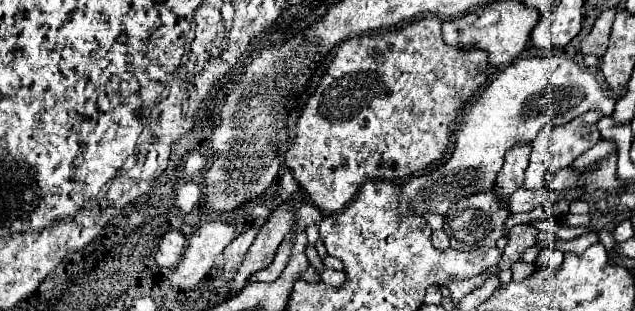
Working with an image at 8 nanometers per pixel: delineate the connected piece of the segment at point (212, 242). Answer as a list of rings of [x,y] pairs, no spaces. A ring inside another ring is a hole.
[[[207,222],[205,226],[201,226],[187,242],[187,250],[183,252],[181,262],[165,274],[169,286],[177,290],[187,290],[197,284],[211,270],[215,258],[235,236],[235,224]]]

